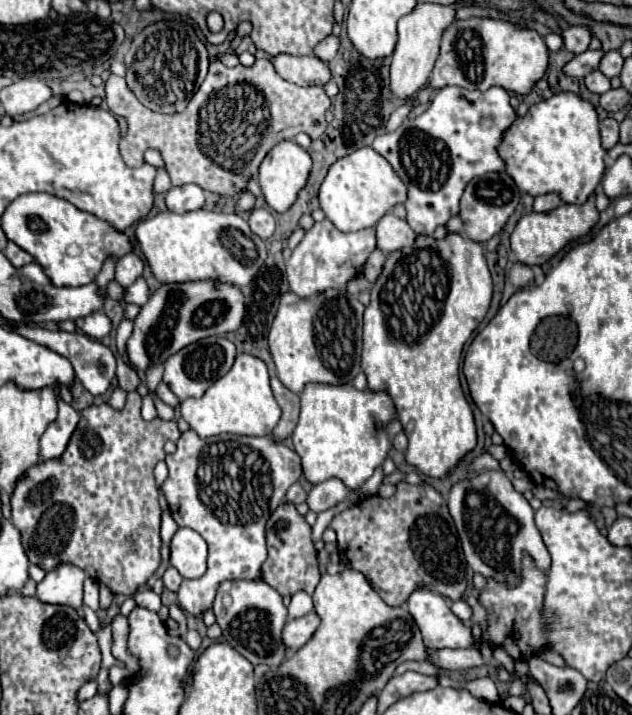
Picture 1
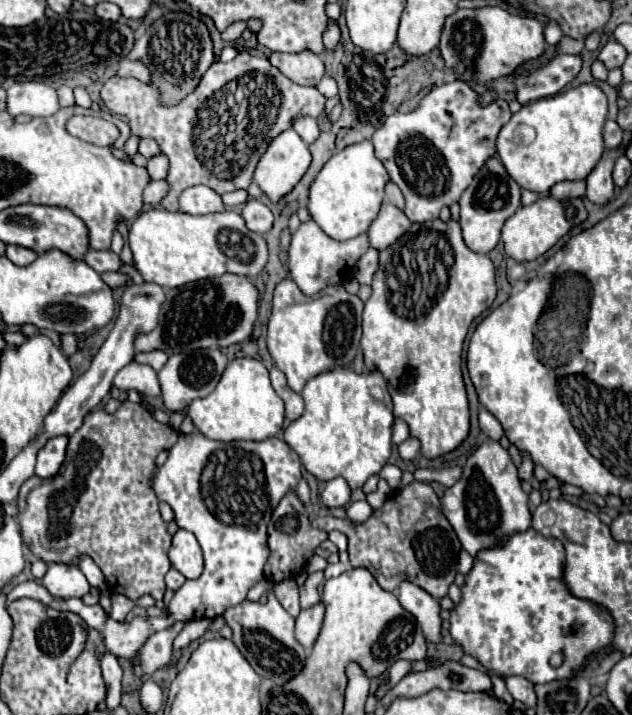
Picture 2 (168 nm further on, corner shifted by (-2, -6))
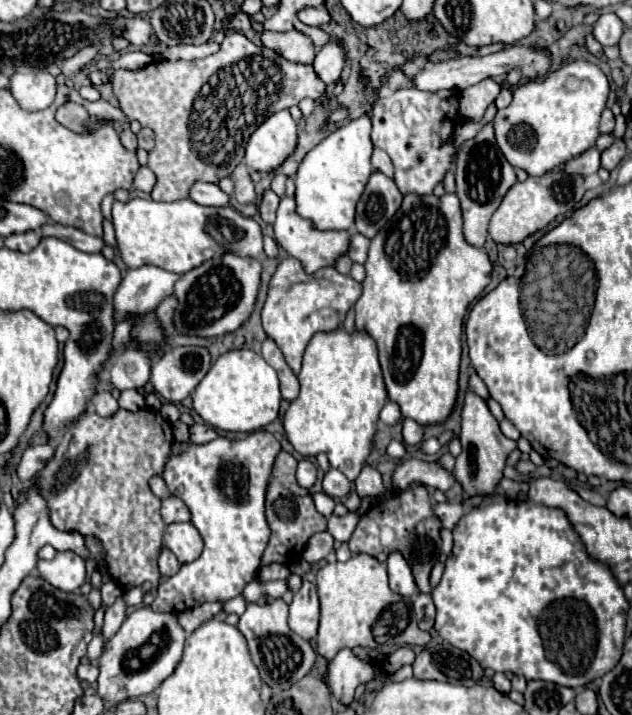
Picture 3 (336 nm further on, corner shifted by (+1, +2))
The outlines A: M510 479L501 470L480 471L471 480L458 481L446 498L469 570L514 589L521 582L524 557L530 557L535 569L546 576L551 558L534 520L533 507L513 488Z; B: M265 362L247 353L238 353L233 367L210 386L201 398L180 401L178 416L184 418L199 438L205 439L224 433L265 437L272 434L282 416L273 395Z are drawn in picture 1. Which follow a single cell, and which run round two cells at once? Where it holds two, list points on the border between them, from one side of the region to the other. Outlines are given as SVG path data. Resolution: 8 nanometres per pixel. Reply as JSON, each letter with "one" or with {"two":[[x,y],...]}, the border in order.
{"A":"one","B":"one"}

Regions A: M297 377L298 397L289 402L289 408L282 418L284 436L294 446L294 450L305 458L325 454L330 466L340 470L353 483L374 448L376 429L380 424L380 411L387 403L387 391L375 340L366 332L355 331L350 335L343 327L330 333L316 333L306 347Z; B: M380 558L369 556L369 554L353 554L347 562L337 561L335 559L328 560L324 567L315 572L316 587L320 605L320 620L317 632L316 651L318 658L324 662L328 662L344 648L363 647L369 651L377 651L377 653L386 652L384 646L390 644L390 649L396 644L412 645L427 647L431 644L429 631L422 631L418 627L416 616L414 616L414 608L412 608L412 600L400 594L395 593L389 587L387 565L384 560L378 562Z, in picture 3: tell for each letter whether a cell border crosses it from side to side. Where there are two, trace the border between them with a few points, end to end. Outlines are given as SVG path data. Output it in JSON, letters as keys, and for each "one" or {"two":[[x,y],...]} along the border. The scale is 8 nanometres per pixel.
{"A":"one","B":"one"}

